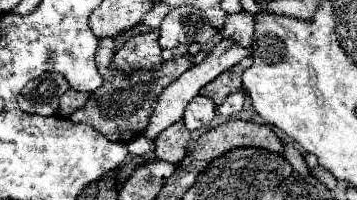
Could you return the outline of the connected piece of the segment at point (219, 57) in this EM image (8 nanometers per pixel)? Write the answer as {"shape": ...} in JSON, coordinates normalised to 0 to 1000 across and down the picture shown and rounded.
{"shape":[[[622,195],[622,205],[583,265],[583,285],[577,285],[566,315],[532,335],[515,375],[504,375],[487,415],[476,415],[476,425],[448,465],[443,525],[437,525],[437,545],[431,545],[431,575],[420,585],[420,615],[415,615],[415,635],[403,645],[398,675],[415,685],[415,695],[437,695],[448,655],[459,655],[459,645],[476,635],[482,615],[504,605],[510,575],[515,575],[521,525],[555,475],[555,455],[560,455],[577,415],[599,405],[616,365],[627,365],[627,355],[639,355],[644,335],[655,335],[661,315],[672,315],[683,285],[695,285],[695,245],[689,245],[689,235],[678,235],[678,225],[661,215],[655,195]]]}

